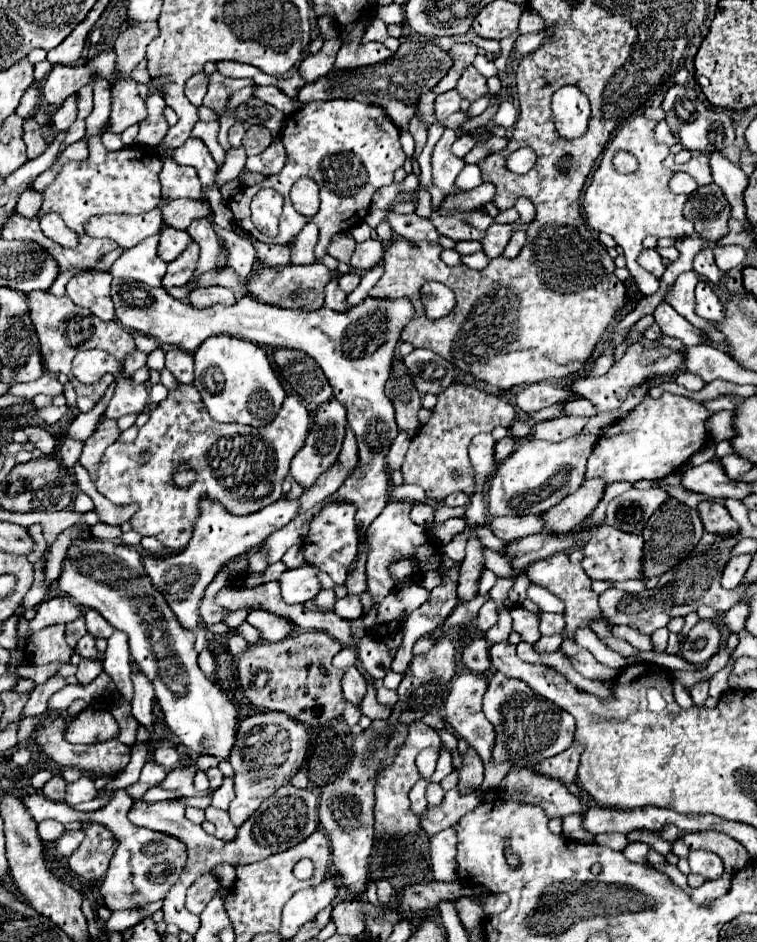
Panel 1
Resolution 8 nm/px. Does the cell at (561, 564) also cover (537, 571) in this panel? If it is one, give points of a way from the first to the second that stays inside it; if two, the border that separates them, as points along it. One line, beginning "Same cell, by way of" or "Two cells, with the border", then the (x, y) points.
Same cell, by way of (549, 572)

